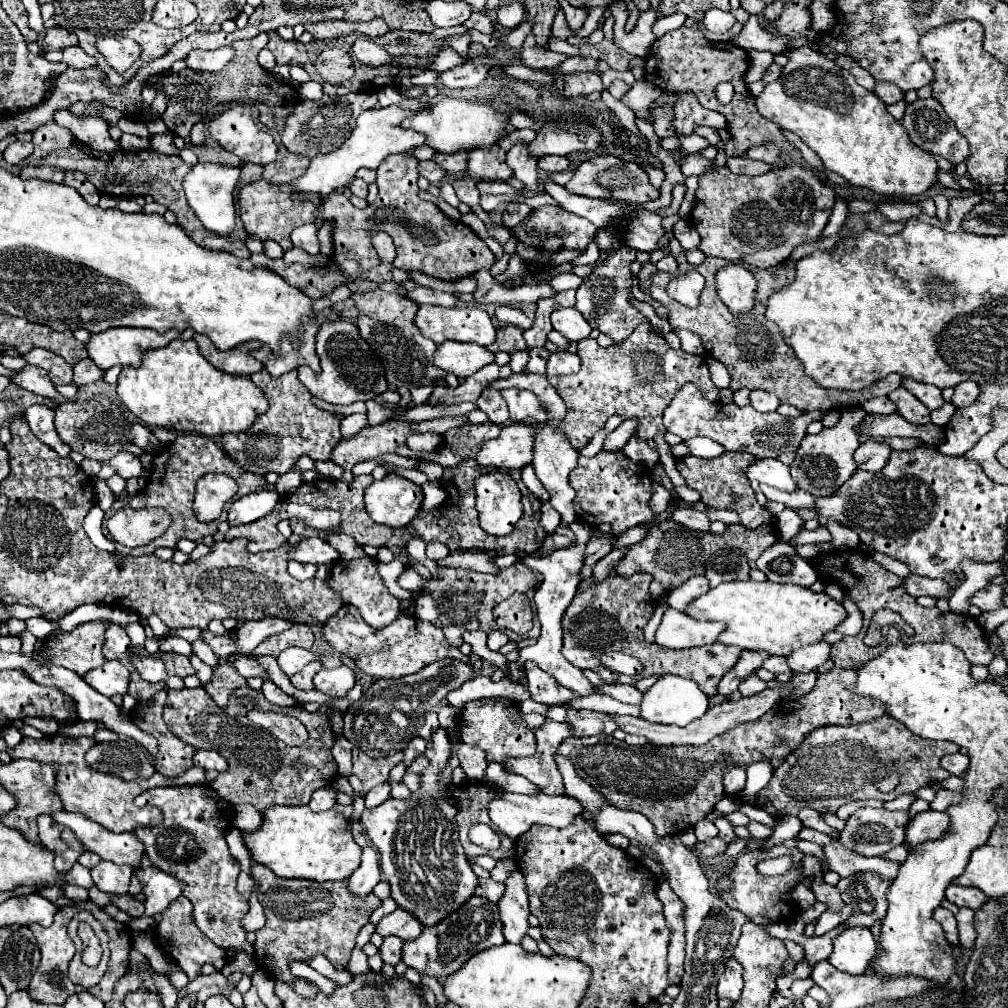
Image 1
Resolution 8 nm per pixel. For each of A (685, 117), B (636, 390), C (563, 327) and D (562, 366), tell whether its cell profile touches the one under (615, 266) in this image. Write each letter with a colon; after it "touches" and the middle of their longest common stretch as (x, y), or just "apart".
A: apart
B: touches (630, 335)
C: touches (584, 316)
D: apart

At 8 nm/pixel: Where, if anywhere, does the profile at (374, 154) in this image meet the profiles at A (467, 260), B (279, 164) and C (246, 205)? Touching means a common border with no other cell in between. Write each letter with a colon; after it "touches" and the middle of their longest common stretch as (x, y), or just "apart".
A: touches (387, 156)
B: touches (303, 172)
C: touches (303, 194)

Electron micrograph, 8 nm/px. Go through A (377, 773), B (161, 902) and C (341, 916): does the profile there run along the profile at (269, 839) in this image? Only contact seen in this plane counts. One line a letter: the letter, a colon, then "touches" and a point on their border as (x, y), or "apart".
A: apart
B: apart
C: touches (275, 872)

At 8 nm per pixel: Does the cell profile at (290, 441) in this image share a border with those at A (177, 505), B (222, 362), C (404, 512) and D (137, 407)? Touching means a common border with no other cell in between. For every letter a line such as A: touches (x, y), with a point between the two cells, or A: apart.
A: touches (239, 466)
B: touches (255, 372)
C: apart
D: touches (258, 415)

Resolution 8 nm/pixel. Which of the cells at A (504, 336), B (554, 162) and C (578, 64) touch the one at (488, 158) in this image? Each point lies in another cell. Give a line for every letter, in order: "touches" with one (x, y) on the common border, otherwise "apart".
A: apart
B: apart
C: apart

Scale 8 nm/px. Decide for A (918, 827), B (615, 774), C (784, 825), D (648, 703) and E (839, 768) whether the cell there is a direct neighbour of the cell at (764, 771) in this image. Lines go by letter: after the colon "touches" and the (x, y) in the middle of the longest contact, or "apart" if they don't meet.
A: apart
B: touches (761, 761)
C: apart
D: apart
E: touches (767, 783)

